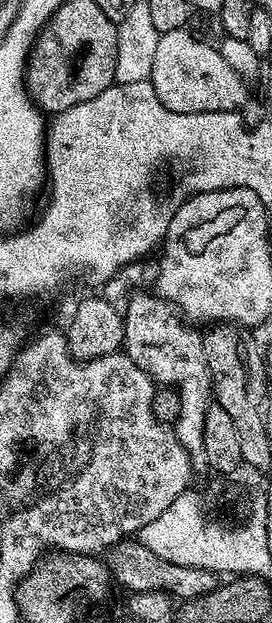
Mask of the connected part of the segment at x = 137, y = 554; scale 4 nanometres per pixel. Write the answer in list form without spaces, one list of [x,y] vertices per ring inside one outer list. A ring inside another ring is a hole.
[[[125,538],[110,545],[102,554],[104,565],[111,573],[113,581],[120,587],[126,588],[129,593],[134,592],[166,592],[177,599],[188,601],[199,597],[208,591],[214,591],[221,586],[221,573],[210,569],[172,564],[160,558],[152,550],[146,549],[136,538]]]

